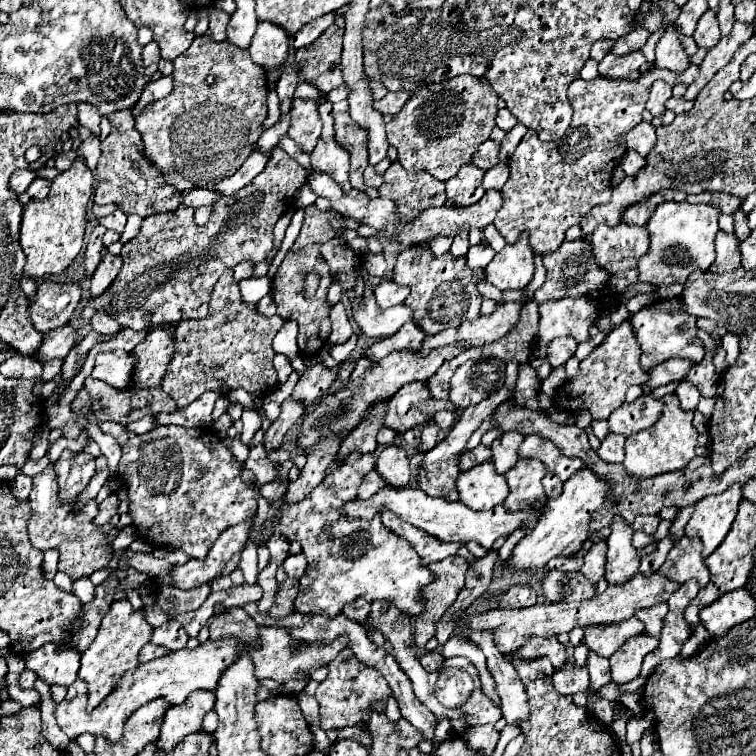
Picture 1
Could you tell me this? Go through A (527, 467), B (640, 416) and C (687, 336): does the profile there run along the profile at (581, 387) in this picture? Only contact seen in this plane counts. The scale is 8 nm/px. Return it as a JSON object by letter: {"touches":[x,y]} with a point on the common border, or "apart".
{"A":"apart","B":{"touches":[614,409]},"C":{"touches":[638,346]}}

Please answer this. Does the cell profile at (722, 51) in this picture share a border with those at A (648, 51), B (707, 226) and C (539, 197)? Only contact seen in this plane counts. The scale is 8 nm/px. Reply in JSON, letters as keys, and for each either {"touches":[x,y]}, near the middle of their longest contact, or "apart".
{"A":"apart","B":"apart","C":{"touches":[696,76]}}

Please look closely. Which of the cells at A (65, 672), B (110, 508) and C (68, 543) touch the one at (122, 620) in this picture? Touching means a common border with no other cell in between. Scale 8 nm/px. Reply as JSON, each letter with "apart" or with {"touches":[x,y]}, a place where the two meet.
{"A":{"touches":[79,667]},"B":"apart","C":"apart"}

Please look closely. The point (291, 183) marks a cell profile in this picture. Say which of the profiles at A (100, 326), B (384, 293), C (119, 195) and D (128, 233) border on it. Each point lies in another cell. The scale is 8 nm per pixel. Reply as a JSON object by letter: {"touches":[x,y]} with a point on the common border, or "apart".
{"A":{"touches":[109,315]},"B":"apart","C":{"touches":[162,212]},"D":{"touches":[137,234]}}

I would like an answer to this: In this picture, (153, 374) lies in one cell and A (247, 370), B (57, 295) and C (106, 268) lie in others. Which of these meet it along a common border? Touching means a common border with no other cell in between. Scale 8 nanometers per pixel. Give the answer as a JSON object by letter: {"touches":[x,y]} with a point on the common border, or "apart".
{"A":{"touches":[172,357]},"B":"apart","C":"apart"}

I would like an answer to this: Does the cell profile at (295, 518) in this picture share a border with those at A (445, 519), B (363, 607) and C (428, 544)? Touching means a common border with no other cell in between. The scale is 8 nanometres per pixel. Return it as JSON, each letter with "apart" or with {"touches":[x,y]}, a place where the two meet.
{"A":{"touches":[356,519]},"B":{"touches":[354,601]},"C":{"touches":[403,539]}}

